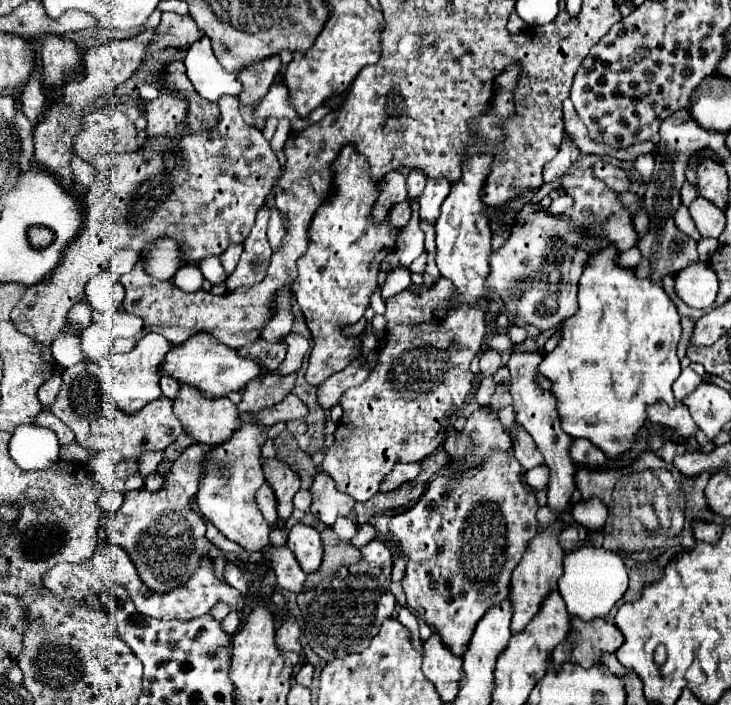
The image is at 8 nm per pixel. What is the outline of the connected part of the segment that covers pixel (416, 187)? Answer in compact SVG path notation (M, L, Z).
M409 169L407 175L407 187L409 187L409 201L413 201L415 197L419 197L425 189L425 181L427 175L423 173L423 169Z

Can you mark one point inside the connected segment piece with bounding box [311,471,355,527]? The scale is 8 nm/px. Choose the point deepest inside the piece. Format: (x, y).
(328, 501)

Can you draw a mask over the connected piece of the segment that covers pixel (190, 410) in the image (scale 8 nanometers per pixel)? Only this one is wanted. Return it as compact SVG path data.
M187 383L179 387L179 393L173 403L173 413L181 419L181 425L185 427L185 431L189 435L193 435L193 439L197 443L205 443L205 445L219 445L223 441L227 441L227 437L235 429L239 429L235 403L231 403L227 397L205 397L205 393L201 393L201 389L187 385Z

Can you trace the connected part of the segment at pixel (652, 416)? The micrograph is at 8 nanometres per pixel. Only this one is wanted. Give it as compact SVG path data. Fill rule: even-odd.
M659 401L647 407L647 417L653 425L671 429L671 433L675 433L677 437L693 437L697 431L697 425L691 419L687 405L683 403L669 407L665 401Z

